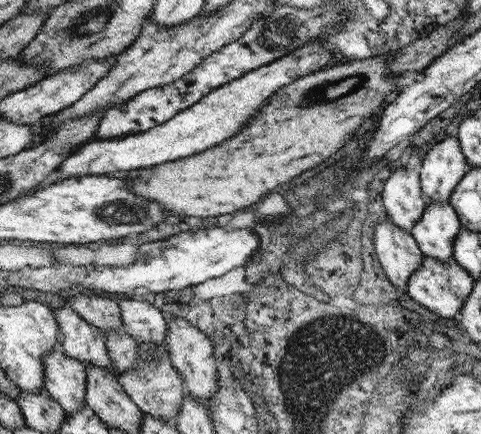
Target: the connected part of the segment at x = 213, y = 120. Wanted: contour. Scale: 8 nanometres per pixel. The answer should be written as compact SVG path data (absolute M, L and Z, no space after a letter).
M306 42L304 46L298 46L292 54L286 54L284 58L278 58L276 62L270 62L268 66L260 66L258 70L250 70L250 74L236 78L234 82L210 92L206 98L202 98L198 104L190 106L188 110L182 110L178 116L174 116L170 122L164 122L152 130L146 130L144 134L124 136L124 138L110 138L110 140L90 140L82 146L78 146L52 174L52 180L64 182L74 176L122 176L124 170L134 168L148 168L162 162L178 160L184 156L190 156L198 150L208 150L216 144L222 144L242 132L250 118L256 116L256 112L284 86L296 82L302 76L318 72L334 52L326 50L322 42Z

